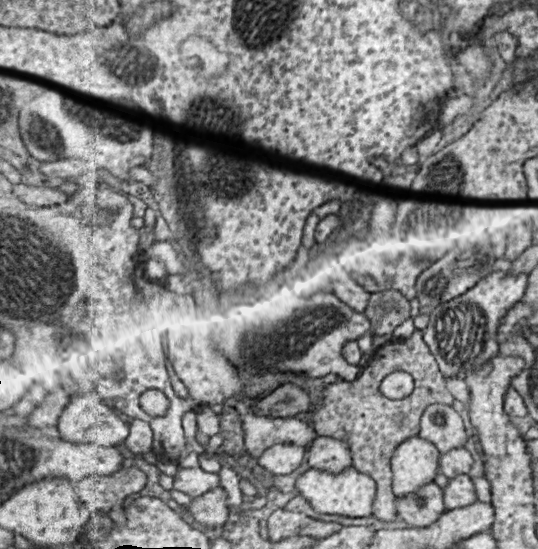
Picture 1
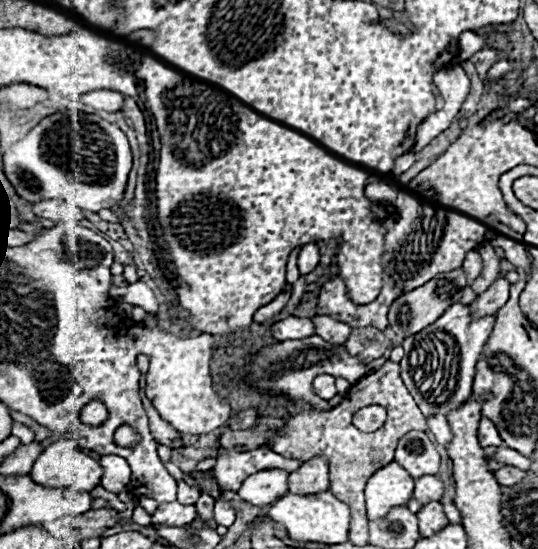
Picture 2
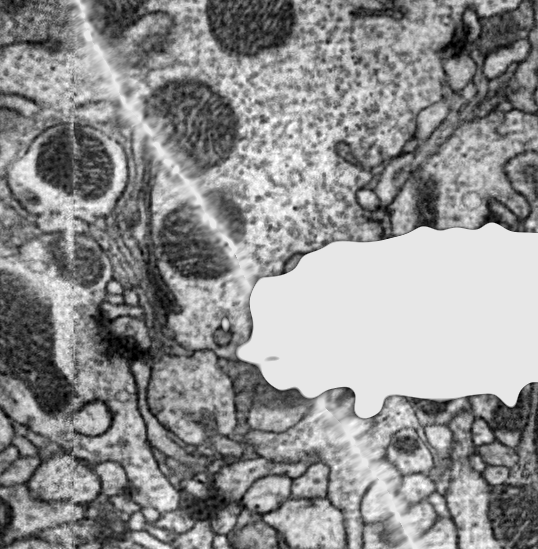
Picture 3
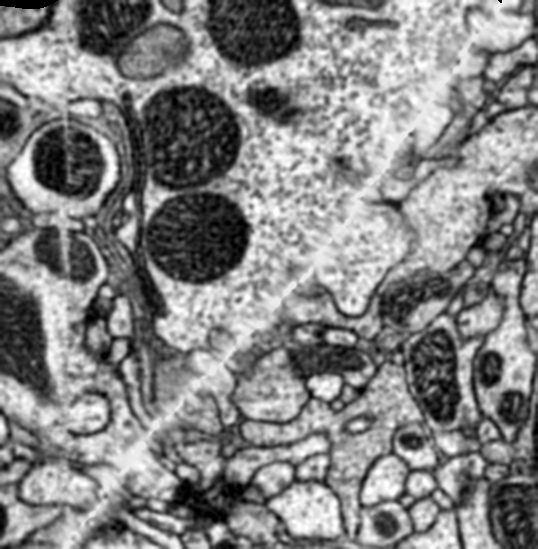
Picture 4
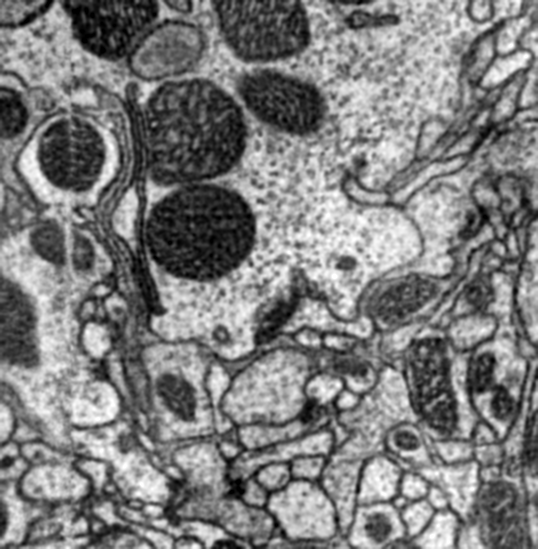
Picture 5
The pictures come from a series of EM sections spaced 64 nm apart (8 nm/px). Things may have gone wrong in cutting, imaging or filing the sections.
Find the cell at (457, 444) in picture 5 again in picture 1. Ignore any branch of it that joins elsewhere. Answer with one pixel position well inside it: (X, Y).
(459, 390)

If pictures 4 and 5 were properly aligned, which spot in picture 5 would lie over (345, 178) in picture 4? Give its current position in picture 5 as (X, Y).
(347, 172)

